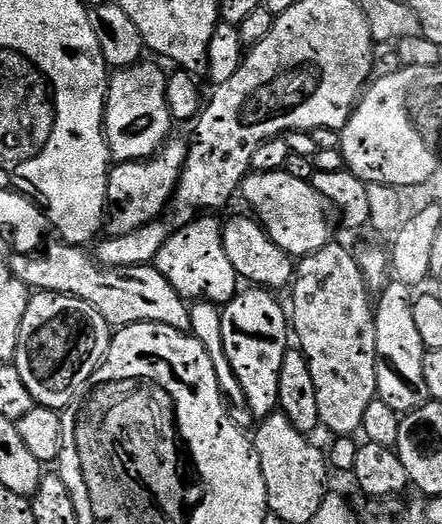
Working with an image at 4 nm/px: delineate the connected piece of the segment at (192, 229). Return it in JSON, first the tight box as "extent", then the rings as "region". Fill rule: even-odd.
{"extent":[155,214,239,306],"region":[[[213,214],[202,216],[205,216],[202,220],[193,220],[186,228],[178,232],[176,229],[170,235],[169,241],[159,250],[155,266],[186,301],[224,306],[237,295],[239,277],[235,266],[231,266],[231,258],[227,258],[222,221],[217,221]]]}

